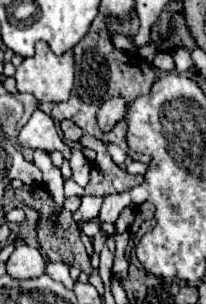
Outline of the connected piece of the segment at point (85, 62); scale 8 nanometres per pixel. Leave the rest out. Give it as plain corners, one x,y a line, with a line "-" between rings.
95,30
87,32
85,38
73,48
73,52
75,52
75,86
71,90
71,98
63,104
39,104
39,108
55,120
57,128
61,120
71,120
91,136
105,143
117,144
119,148
129,152
126,142
127,123
118,123
108,133
102,132
97,128
95,106
103,104
111,96
123,96
131,104
135,98
149,94
157,76
155,68
149,62
143,62
137,54
127,54
117,50
109,40
101,38

